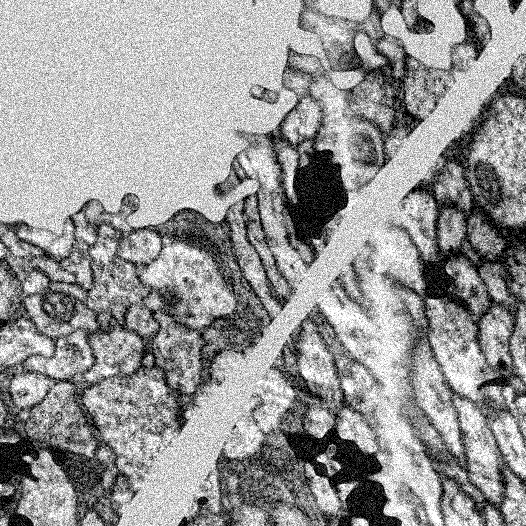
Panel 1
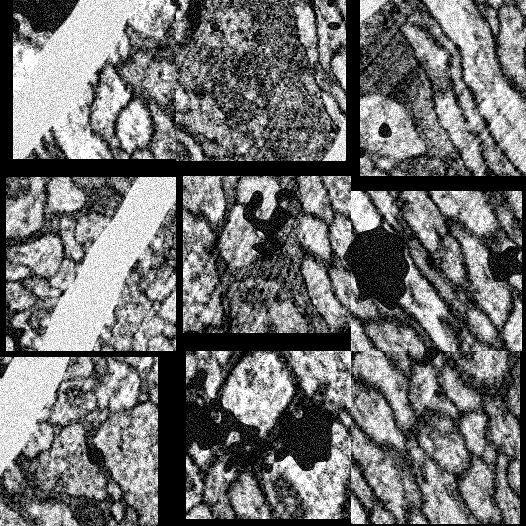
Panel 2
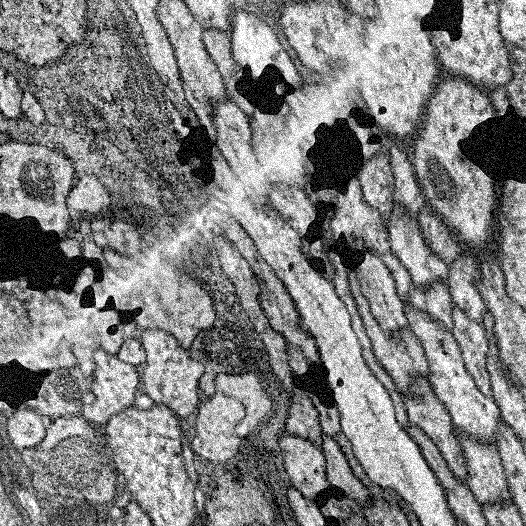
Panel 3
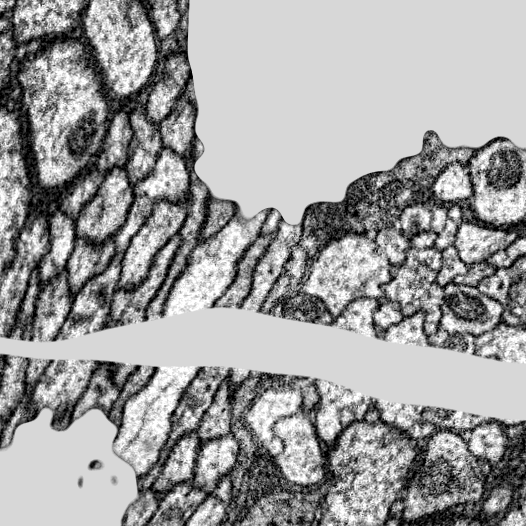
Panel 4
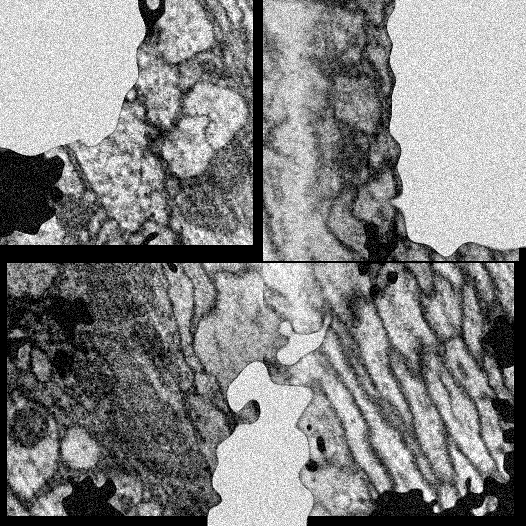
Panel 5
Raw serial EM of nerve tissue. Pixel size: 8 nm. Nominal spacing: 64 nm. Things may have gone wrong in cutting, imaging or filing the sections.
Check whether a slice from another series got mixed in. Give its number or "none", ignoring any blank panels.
none

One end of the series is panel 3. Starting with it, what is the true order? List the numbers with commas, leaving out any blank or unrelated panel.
3, 4, 2, 1, 5

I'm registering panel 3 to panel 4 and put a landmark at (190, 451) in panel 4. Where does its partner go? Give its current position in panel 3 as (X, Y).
(325, 448)

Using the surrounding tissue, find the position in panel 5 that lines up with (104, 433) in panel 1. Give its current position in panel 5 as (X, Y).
(91, 173)

